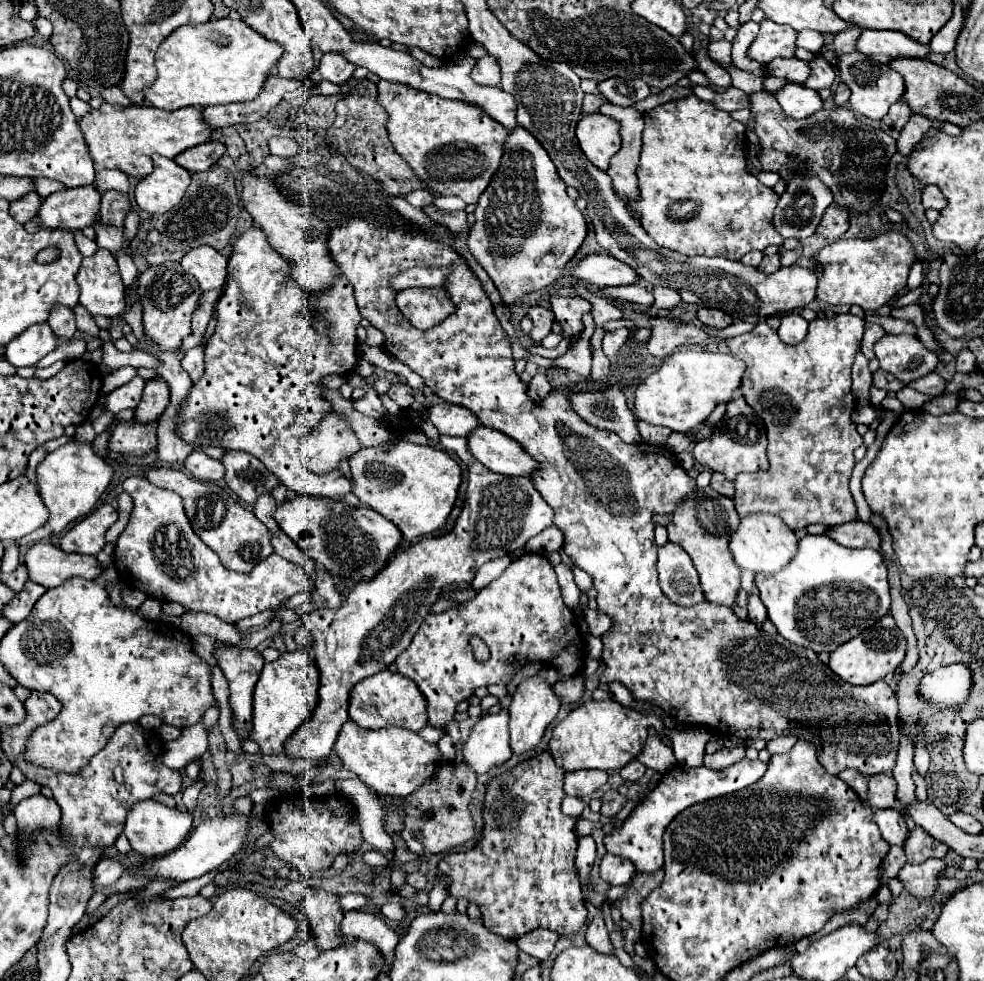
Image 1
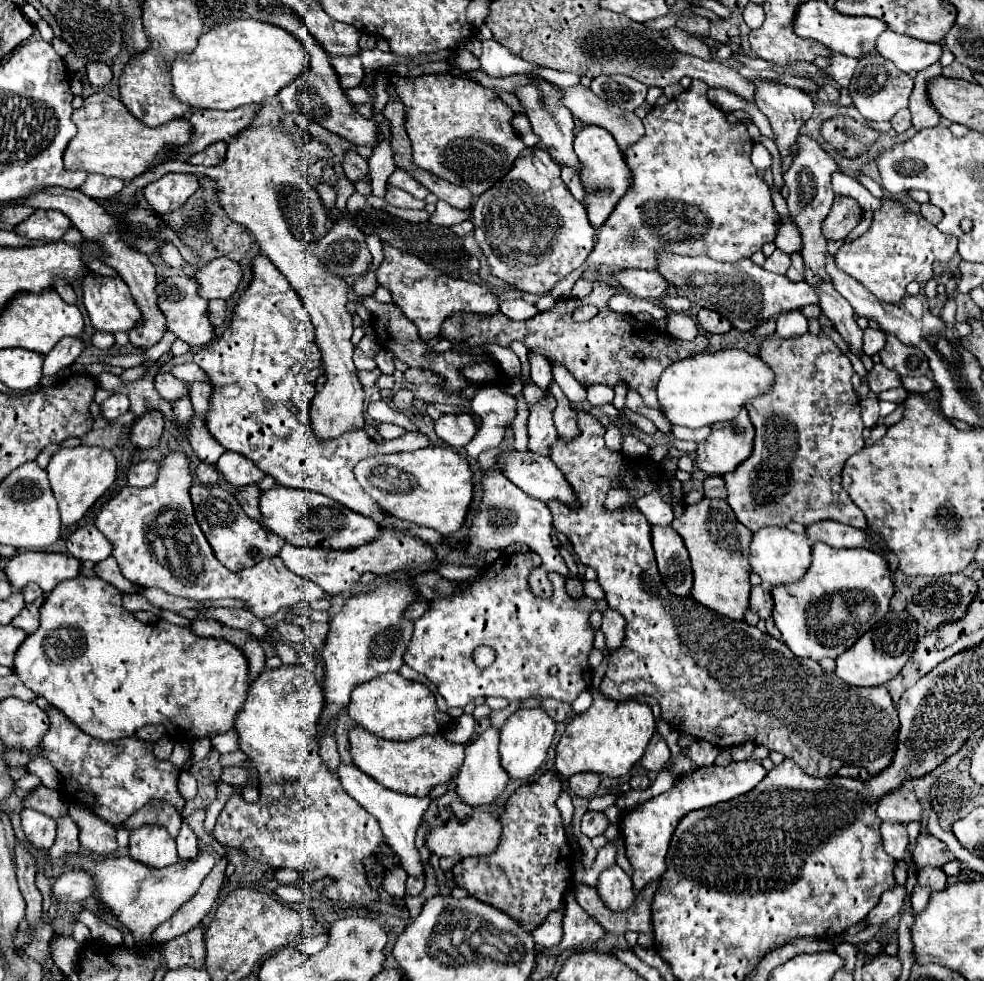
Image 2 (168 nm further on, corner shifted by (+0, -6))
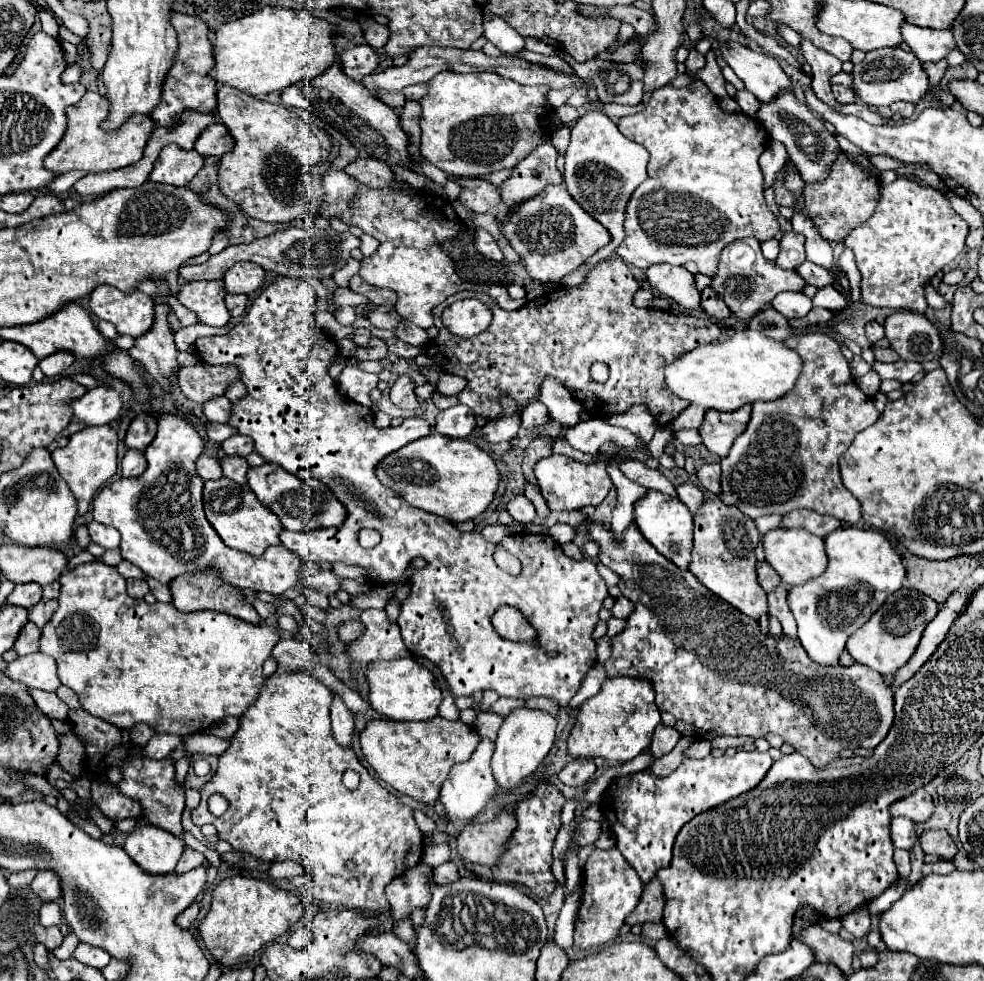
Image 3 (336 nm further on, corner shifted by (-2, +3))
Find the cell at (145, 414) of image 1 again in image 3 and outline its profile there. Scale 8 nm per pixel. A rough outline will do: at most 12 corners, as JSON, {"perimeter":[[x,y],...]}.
{"perimeter":[[139,414],[127,430],[125,446],[143,452],[157,434],[157,420]]}

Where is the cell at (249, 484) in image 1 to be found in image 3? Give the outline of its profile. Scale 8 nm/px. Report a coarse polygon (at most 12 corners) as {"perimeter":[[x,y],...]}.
{"perimeter":[[235,434],[221,444],[225,454],[249,456],[253,452],[251,438]]}

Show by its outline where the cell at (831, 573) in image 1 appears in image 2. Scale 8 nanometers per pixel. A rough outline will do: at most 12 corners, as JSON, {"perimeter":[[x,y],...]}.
{"perimeter":[[815,543],[809,571],[773,587],[799,657],[839,657],[885,617],[887,561]]}

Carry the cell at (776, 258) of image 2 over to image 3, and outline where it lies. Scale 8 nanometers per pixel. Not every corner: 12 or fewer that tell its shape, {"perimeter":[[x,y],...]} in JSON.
{"perimeter":[[787,232],[781,238],[777,264],[797,268],[805,262],[805,236]]}

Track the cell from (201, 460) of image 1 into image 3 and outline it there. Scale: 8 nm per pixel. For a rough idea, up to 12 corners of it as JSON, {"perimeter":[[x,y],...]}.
{"perimeter":[[205,454],[197,458],[197,474],[203,480],[223,476],[217,458]]}

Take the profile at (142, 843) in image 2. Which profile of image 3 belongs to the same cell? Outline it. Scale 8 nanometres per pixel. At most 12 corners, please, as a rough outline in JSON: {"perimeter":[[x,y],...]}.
{"perimeter":[[137,826],[123,848],[141,870],[171,874],[183,854],[179,838]]}

